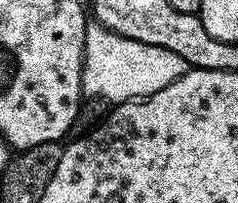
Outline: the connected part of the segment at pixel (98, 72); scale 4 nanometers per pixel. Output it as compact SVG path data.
M93 22L85 30L85 57L81 90L86 97L102 96L112 102L128 102L134 98L144 98L171 86L178 78L189 71L186 60L163 46L147 46L147 42L135 42L123 38L101 24Z

